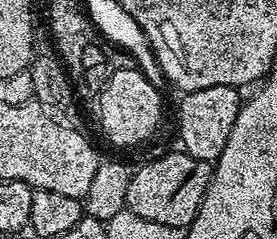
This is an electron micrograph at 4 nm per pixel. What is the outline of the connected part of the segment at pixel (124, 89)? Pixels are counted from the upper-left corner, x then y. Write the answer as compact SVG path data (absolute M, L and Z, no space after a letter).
M117 66L112 72L112 76L106 81L104 90L98 96L100 102L100 127L104 130L104 135L116 147L136 147L139 143L144 143L160 127L160 118L164 115L164 103L160 100L162 91L156 88L138 71L135 66Z

